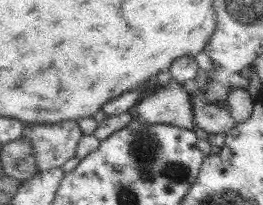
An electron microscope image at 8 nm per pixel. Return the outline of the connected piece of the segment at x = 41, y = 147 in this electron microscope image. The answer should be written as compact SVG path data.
M77 120L29 124L25 136L31 140L40 171L64 166L77 157L85 132Z

